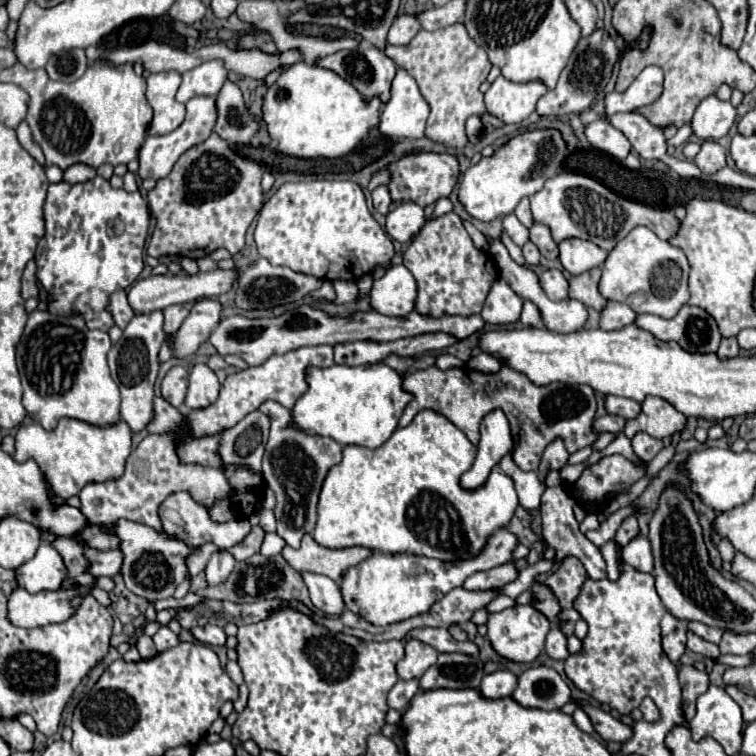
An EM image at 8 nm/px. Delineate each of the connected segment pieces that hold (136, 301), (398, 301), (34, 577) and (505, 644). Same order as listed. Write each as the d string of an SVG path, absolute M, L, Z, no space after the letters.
M235 268L231 270L213 270L213 272L199 272L199 274L193 274L193 276L173 276L173 274L167 274L167 276L149 276L149 278L143 278L139 282L135 282L129 292L127 292L127 298L129 298L129 304L135 312L153 312L153 310L165 310L167 306L173 306L173 304L185 304L185 302L195 302L199 298L215 298L215 296L221 296L225 292L229 292L233 288L233 282L239 278L239 272Z
M391 266L385 276L373 280L369 292L371 308L383 316L405 316L413 310L417 282L405 266Z
M41 544L37 554L17 568L17 584L31 594L37 592L55 592L61 590L63 580L67 578L67 566L61 554L51 548L51 544Z
M527 604L527 606L513 606L513 608L507 608L503 612L489 614L487 638L489 638L493 650L499 656L503 656L507 660L513 660L513 662L531 664L541 654L549 628L551 628L551 622L539 610L535 610L531 604Z

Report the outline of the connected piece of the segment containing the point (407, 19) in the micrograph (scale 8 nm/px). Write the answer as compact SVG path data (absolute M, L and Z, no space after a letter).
M401 14L389 28L387 42L389 44L409 44L417 36L419 30L421 26L413 14Z

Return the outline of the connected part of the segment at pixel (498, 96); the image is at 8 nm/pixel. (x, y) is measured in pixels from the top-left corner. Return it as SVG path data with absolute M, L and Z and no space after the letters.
M499 76L485 92L485 106L487 112L497 116L501 122L515 124L525 120L535 110L535 104L545 90L547 86L541 80L517 84Z

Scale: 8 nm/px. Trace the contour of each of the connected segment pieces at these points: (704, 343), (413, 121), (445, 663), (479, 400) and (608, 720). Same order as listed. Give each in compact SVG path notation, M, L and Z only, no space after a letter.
M689 304L669 320L653 314L641 314L635 324L649 330L659 340L675 340L689 352L717 352L721 342L717 322L705 310Z
M397 70L391 86L391 100L381 112L379 130L395 138L423 138L429 104L419 92L417 82L405 70Z
M439 654L437 662L423 674L421 688L479 688L483 680L483 662L467 654Z
M501 362L501 370L495 374L483 374L467 366L451 370L429 366L427 370L407 374L403 386L413 394L413 400L407 404L399 426L407 426L413 420L413 414L421 410L433 410L455 424L475 446L479 442L479 424L483 416L497 408L503 410L513 434L513 462L521 470L537 470L545 448L557 438L563 440L567 452L571 454L593 446L593 442L599 438L599 434L593 430L597 400L591 386L569 386L563 382L537 386L525 374L509 368L505 362Z
M583 702L581 706L585 708L585 712L589 714L593 726L595 726L595 730L597 730L597 734L599 734L605 742L619 742L619 744L623 744L623 742L627 742L627 740L633 736L633 726L623 724L621 720L613 718L611 714L603 712L601 708L593 708L593 706L585 704L585 702Z

